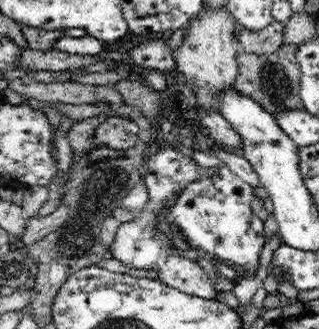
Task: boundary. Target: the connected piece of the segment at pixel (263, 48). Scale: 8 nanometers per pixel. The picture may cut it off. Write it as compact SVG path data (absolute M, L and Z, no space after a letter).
M271 21L265 29L253 31L252 29L239 28L237 41L239 50L251 54L265 55L277 51L283 42L283 28L285 23Z

